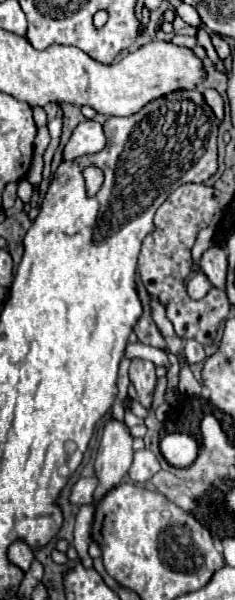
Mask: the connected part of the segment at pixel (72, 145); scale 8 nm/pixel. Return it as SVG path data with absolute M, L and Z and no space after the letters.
M82 121L76 125L64 147L64 159L80 157L86 153L98 153L100 149L104 149L104 145L106 137L102 125L96 121Z

